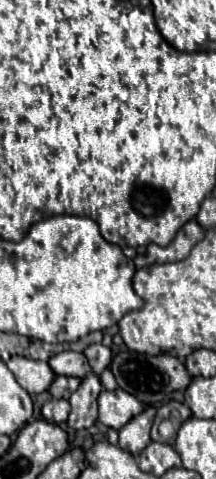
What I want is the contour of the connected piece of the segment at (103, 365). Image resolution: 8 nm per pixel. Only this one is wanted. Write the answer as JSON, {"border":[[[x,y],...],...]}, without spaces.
{"border":[[[92,344],[92,346],[88,346],[84,350],[84,356],[88,358],[88,364],[90,364],[92,372],[96,372],[96,374],[100,374],[102,370],[106,370],[108,364],[110,364],[110,360],[112,360],[112,352],[104,344]]]}

